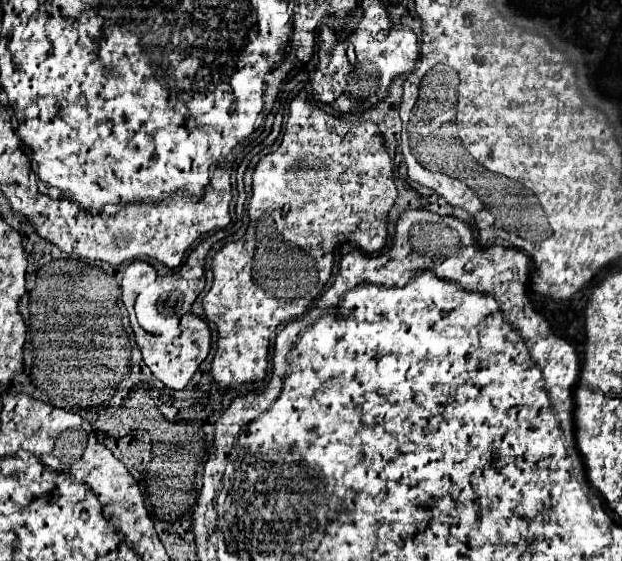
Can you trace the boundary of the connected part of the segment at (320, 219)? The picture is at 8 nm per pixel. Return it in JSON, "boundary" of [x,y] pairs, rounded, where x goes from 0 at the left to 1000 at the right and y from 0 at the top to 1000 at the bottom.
{"boundary":[[[482,162],[466,184],[450,262],[421,280],[412,294],[395,419],[386,430],[360,437],[341,469],[344,504],[328,529],[328,551],[334,572],[350,583],[350,622],[341,643],[341,672],[354,690],[367,693],[389,683],[415,683],[428,672],[434,597],[450,576],[495,554],[495,544],[514,529],[531,497],[537,451],[550,433],[563,430],[585,447],[592,440],[592,451],[611,447],[621,437],[621,383],[630,373],[637,348],[630,287],[614,258],[608,223],[598,216],[566,216],[550,205],[527,205],[495,176],[492,162]]]}

